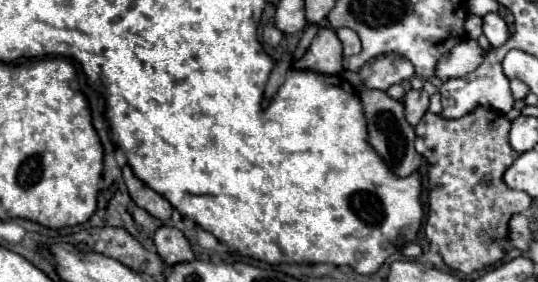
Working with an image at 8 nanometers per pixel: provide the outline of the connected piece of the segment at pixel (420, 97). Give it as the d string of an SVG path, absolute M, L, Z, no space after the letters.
M408 90L402 104L408 124L416 126L422 120L422 116L428 112L428 94L424 90Z

